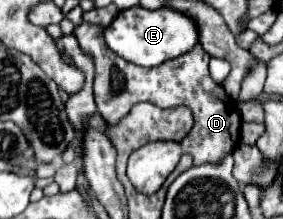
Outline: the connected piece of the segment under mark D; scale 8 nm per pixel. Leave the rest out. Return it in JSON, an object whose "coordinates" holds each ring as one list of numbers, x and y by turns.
{"coordinates":[[78,25,74,29,74,37,80,43,80,49,94,59,94,97,100,115,106,119,108,125,114,125,124,117,134,103,148,101,158,107,178,107,188,105,194,113,194,127,188,137,182,141,184,153,194,157,194,165,202,163,218,163,228,149,232,151,238,145,238,131,240,131,240,115,236,109,236,101,226,95,222,85,214,83,208,73,210,55,196,45,192,51,184,53,184,57,176,57,172,61,164,61,164,65,156,65,156,69,144,69,116,57,108,49,102,39,102,29,94,25]]}

